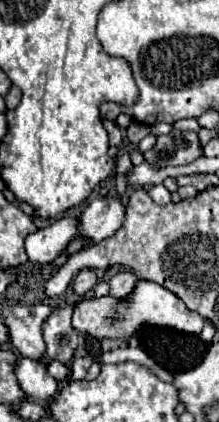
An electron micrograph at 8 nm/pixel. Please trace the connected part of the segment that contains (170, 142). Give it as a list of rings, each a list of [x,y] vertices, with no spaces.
[[[172,130],[166,136],[158,136],[154,148],[144,152],[144,160],[154,168],[184,166],[202,156],[202,146],[196,132]]]

